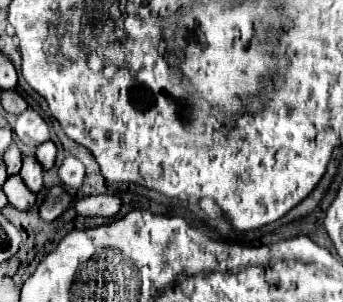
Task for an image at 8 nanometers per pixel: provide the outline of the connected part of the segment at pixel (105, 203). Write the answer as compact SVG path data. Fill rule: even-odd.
M112 192L96 194L96 196L86 196L74 204L76 212L82 216L104 216L104 218L114 218L120 208L122 208L122 198Z

